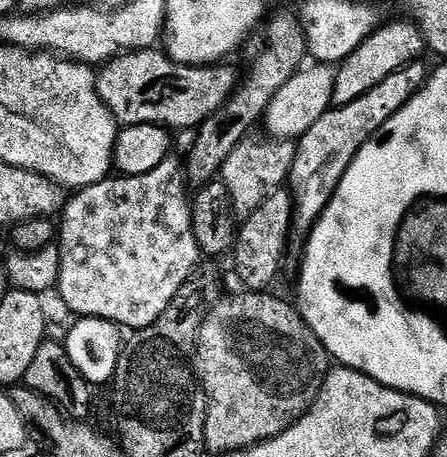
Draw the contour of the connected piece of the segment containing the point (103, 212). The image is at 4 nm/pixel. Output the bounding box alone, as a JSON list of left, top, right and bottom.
[57,158,201,330]

